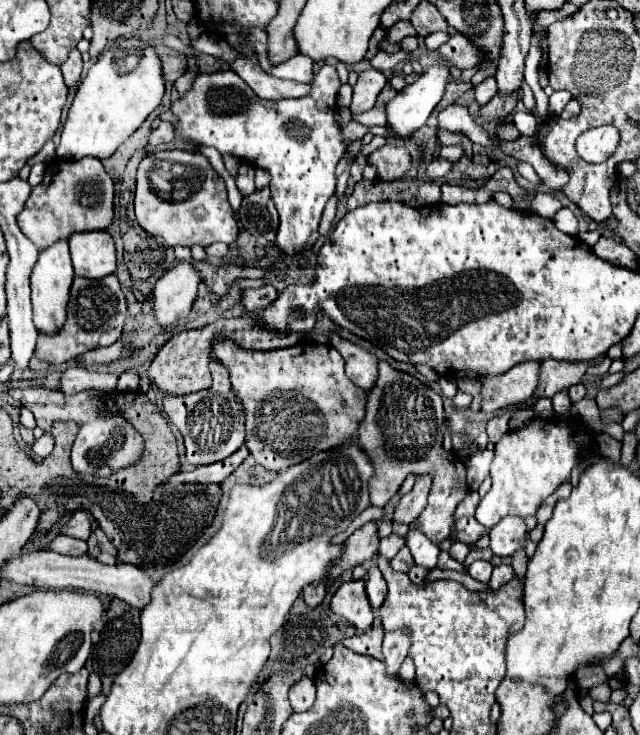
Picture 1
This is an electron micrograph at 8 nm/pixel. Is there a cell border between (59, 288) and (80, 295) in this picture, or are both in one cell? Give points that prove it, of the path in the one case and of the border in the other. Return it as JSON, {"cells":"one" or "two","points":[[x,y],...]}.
{"cells":"two","points":[[38,335],[53,337],[58,334],[59,330],[63,329],[63,326],[66,324],[66,319],[68,316],[70,291],[75,276]]}

